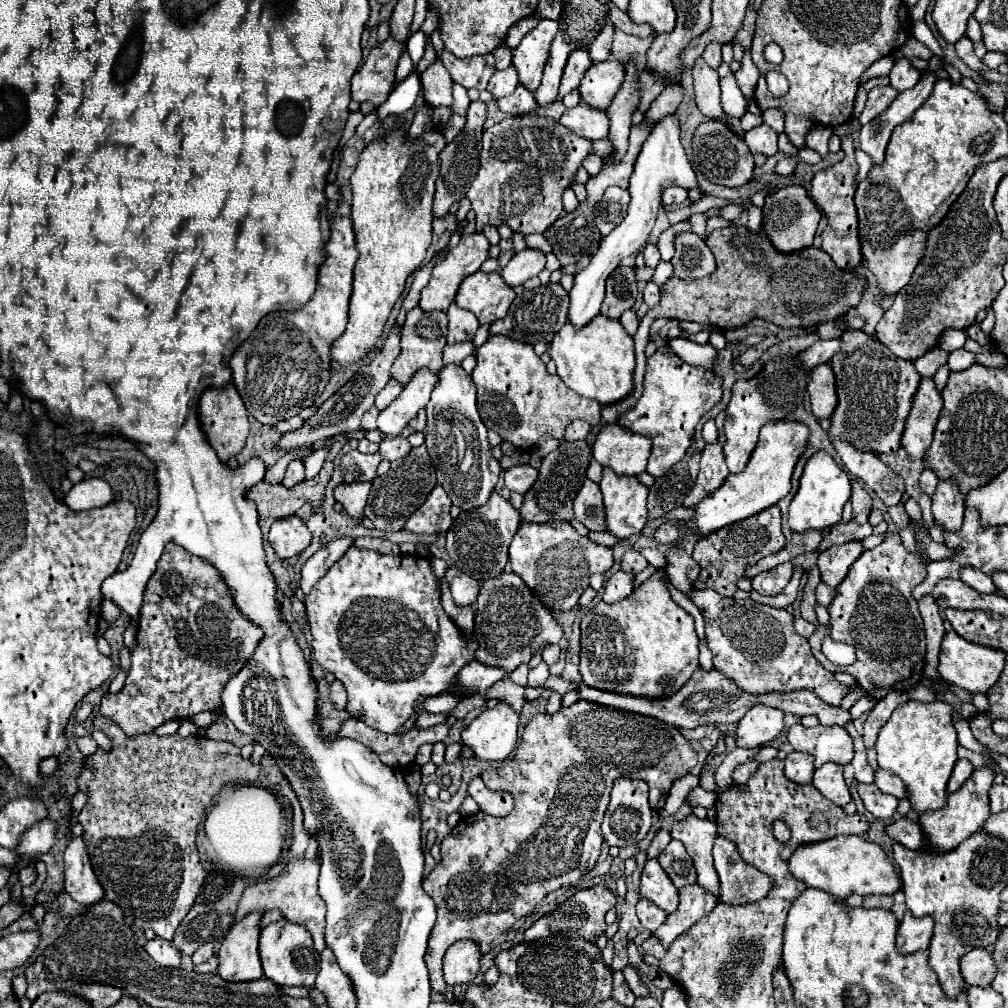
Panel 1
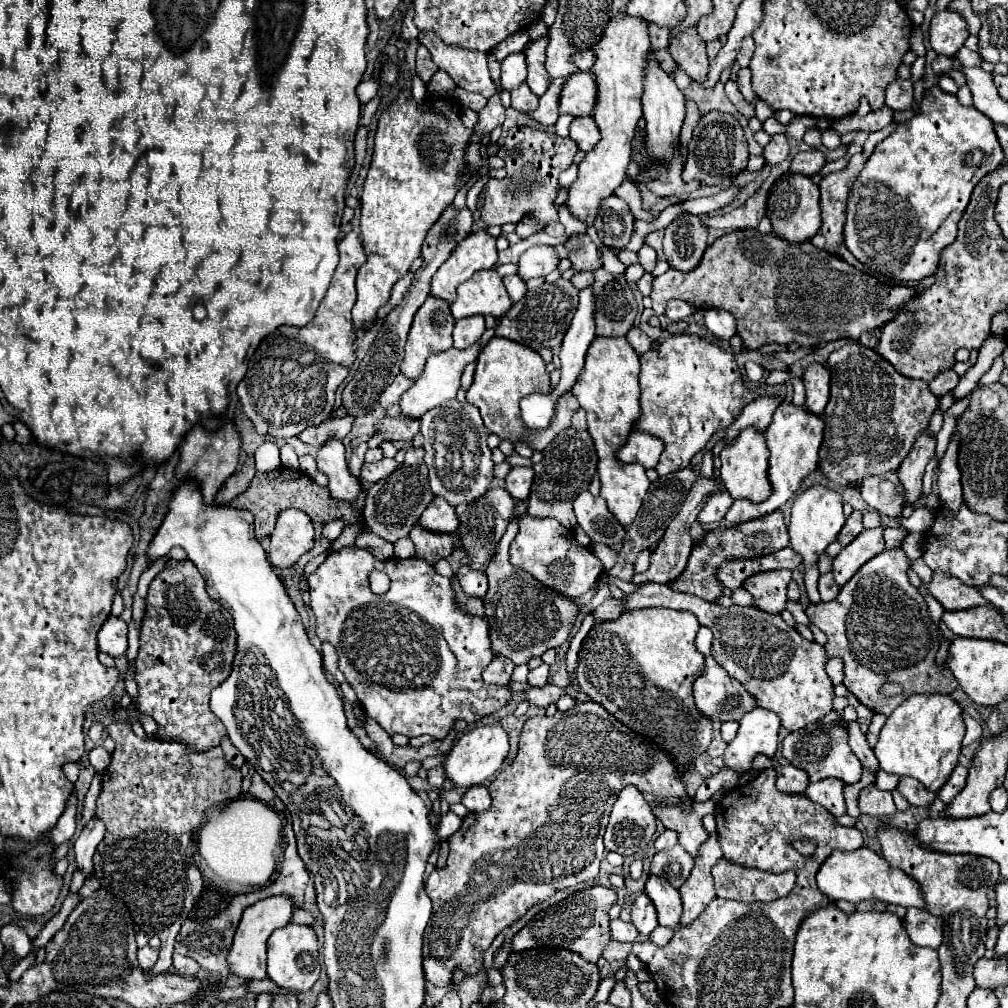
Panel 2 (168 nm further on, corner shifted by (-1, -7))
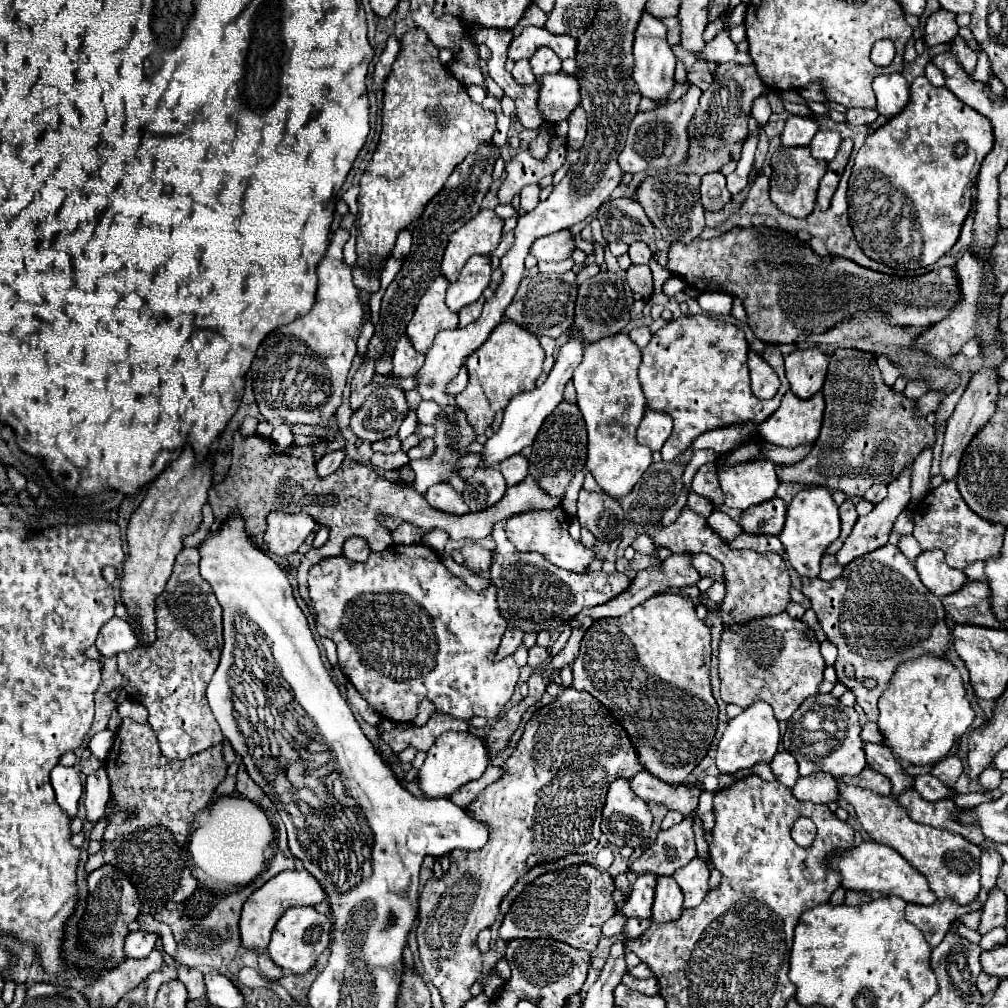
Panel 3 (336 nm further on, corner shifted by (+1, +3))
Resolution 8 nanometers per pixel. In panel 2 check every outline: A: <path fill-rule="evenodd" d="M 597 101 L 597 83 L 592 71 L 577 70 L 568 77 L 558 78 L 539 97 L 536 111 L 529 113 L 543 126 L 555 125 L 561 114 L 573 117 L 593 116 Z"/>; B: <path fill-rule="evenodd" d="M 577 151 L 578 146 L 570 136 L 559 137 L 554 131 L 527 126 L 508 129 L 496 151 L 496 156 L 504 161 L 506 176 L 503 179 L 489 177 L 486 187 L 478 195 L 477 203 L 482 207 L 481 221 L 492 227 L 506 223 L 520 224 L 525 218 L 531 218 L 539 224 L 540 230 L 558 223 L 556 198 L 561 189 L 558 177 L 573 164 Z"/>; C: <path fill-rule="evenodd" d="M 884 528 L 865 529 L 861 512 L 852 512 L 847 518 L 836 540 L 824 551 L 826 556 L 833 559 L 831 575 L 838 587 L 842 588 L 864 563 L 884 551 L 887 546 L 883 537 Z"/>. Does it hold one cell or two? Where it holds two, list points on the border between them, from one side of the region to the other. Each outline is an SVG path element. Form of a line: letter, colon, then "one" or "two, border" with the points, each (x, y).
A: two, border (564, 79), (560, 88), (558, 102), (558, 110), (561, 113)
B: one
C: two, border (864, 530), (848, 544), (834, 559)

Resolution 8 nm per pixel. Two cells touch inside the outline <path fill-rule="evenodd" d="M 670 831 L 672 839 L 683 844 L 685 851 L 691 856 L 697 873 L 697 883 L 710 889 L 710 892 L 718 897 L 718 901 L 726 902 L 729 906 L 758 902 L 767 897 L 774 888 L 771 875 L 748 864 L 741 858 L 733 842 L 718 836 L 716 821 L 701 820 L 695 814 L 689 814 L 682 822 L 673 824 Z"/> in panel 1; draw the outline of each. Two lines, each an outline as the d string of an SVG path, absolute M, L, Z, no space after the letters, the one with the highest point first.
M689 814L682 822L673 824L670 831L672 839L683 844L691 856L697 883L719 897L719 878L712 864L713 843L718 838L716 821L701 820L695 814Z
M718 836L712 849L712 864L719 878L718 901L729 906L758 902L774 888L774 879L741 858L733 842Z

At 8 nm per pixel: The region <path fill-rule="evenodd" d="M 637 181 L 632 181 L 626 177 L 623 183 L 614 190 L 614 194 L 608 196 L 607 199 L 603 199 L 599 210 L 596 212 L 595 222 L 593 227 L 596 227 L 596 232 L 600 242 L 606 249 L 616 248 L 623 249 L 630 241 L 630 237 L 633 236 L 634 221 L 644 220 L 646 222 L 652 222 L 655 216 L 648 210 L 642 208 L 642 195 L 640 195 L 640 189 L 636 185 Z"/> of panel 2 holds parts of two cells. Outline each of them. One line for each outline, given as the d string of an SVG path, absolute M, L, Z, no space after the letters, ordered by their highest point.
M626 177L623 180L623 183L614 190L614 194L617 197L621 197L628 203L630 212L634 214L635 220L644 220L646 222L652 222L655 219L655 216L652 215L648 210L642 208L642 195L640 195L640 189L636 185L637 181L632 181Z
M613 194L603 199L592 225L606 249L623 249L633 236L634 221L628 203Z

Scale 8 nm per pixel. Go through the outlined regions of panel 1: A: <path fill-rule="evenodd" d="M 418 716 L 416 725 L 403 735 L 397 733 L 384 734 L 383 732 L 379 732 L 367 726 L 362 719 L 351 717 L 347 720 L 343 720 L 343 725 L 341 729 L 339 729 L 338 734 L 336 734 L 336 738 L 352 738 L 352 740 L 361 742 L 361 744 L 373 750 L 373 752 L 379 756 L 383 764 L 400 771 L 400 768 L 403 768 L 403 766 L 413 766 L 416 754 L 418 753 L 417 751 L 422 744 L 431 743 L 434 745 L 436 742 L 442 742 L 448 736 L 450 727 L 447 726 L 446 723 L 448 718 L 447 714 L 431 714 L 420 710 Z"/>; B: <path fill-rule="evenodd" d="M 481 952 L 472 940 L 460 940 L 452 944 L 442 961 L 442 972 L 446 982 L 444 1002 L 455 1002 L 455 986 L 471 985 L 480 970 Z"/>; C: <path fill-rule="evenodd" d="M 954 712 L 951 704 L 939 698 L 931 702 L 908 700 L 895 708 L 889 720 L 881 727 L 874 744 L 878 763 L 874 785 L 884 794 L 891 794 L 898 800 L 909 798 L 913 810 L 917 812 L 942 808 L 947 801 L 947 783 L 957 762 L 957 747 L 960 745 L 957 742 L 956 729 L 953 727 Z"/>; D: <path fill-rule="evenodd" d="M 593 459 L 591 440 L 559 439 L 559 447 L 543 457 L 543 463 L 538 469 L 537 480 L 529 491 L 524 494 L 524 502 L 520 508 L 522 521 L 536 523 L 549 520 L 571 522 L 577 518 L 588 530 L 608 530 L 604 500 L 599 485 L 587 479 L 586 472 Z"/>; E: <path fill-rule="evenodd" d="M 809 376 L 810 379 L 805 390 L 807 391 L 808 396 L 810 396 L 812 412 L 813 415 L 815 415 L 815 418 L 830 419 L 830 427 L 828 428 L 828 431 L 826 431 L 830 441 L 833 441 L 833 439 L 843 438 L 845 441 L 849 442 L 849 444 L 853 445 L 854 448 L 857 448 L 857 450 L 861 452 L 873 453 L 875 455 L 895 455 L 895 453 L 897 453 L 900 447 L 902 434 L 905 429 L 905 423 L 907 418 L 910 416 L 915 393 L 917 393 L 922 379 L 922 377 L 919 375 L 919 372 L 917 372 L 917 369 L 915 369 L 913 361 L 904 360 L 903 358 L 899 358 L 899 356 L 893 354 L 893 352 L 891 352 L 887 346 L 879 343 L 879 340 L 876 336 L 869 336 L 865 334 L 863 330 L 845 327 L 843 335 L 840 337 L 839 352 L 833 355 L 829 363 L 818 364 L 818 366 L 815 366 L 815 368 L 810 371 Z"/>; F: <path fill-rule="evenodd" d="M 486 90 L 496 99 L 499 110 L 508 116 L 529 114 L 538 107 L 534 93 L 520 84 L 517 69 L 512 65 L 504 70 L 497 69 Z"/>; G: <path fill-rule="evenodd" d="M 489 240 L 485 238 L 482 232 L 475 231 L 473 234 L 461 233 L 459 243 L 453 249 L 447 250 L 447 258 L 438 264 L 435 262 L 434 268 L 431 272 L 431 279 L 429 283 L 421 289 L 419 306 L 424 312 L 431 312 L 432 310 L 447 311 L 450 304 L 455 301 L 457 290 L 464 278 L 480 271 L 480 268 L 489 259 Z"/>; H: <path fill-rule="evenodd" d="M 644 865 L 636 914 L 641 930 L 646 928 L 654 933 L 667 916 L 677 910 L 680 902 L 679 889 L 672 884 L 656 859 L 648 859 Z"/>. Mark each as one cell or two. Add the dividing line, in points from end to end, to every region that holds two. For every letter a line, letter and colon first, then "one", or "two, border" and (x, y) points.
A: two, border (445, 723), (439, 723), (422, 729), (415, 726)
B: one
C: two, border (878, 768), (885, 768), (897, 774), (906, 787), (907, 797)
D: two, border (586, 478), (572, 499), (574, 516)
E: two, border (829, 363), (834, 375), (837, 398), (833, 411), (829, 416), (830, 418)
F: two, border (519, 84), (511, 93), (496, 99)
G: one
H: two, border (640, 898), (648, 899), (668, 914)

